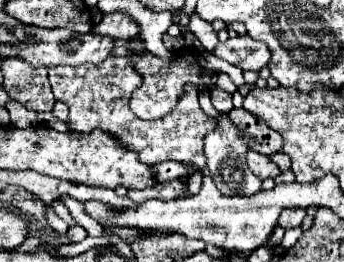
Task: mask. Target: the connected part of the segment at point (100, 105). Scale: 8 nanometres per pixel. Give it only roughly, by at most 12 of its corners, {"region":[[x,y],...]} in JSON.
{"region":[[127,58],[49,66],[69,130],[95,128],[145,164],[205,170],[211,118],[197,88],[155,122],[129,98],[143,76]]}

